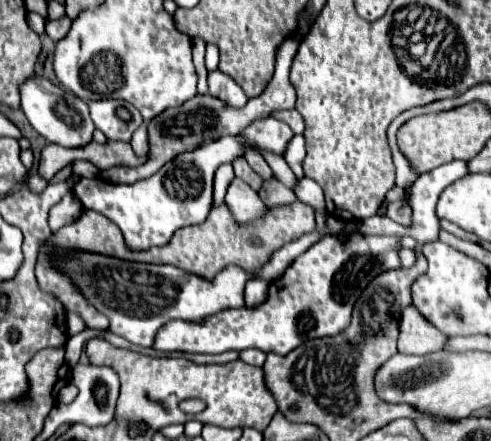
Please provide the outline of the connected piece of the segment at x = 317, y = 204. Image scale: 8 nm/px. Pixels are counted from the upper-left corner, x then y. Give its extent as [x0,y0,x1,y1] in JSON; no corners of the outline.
[293,176,326,210]

